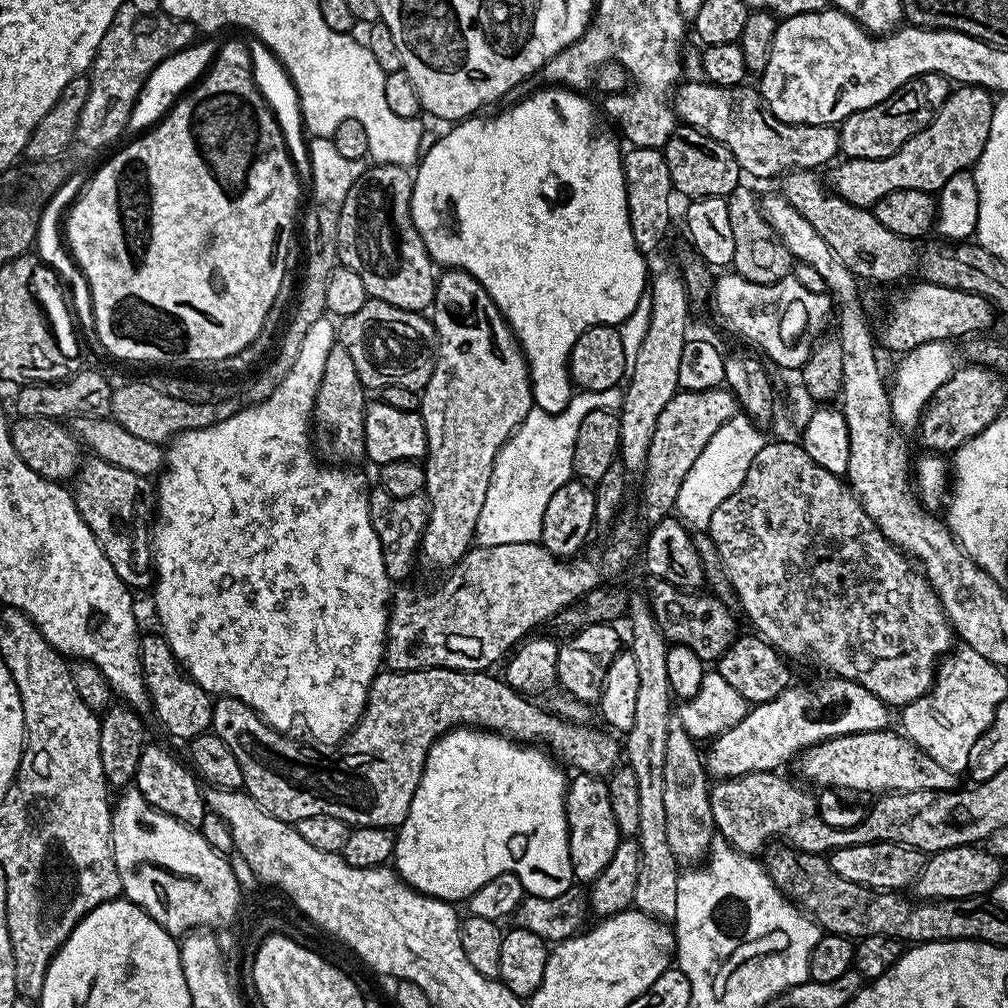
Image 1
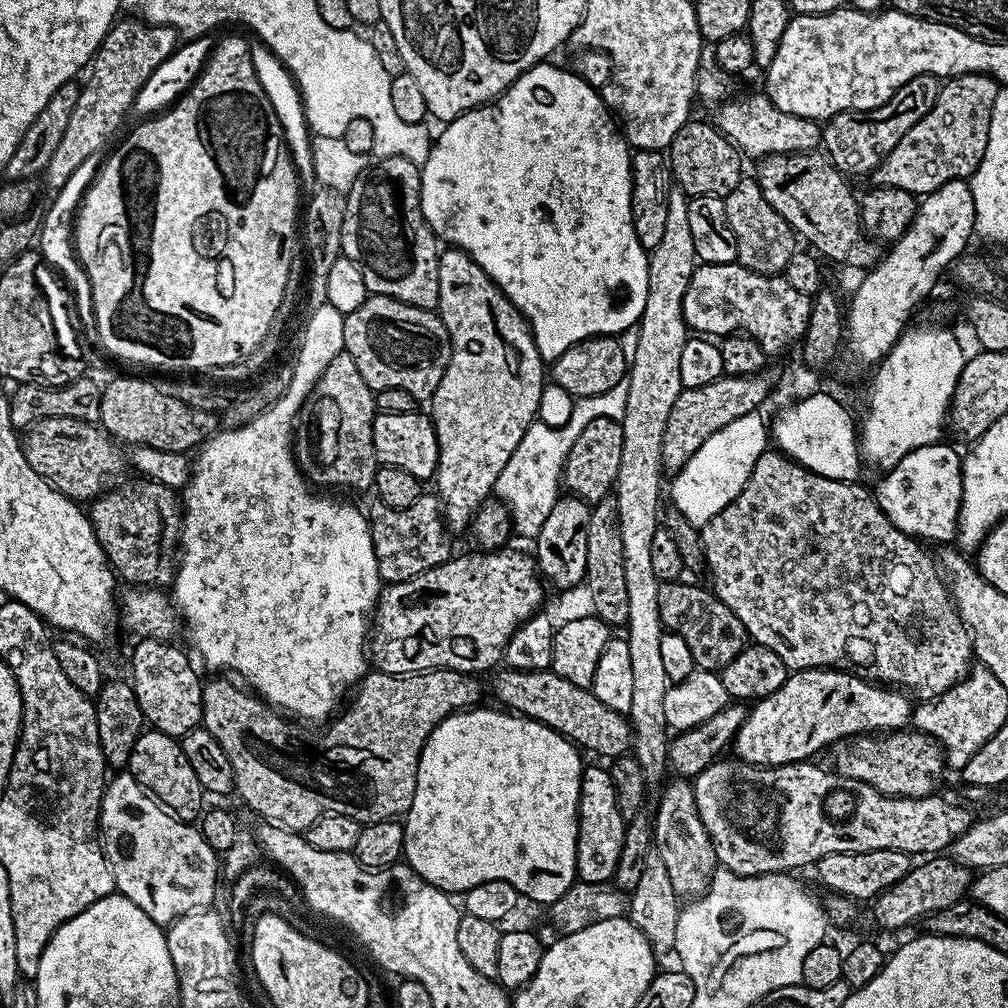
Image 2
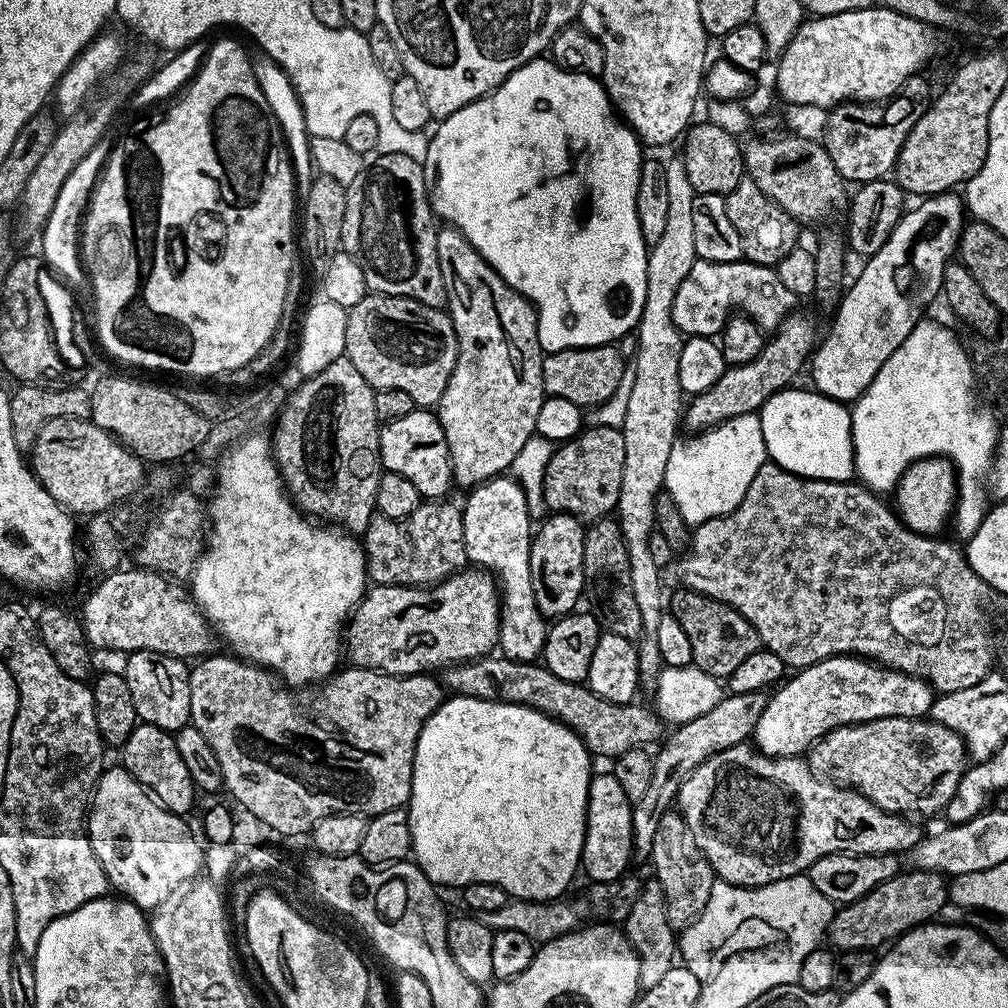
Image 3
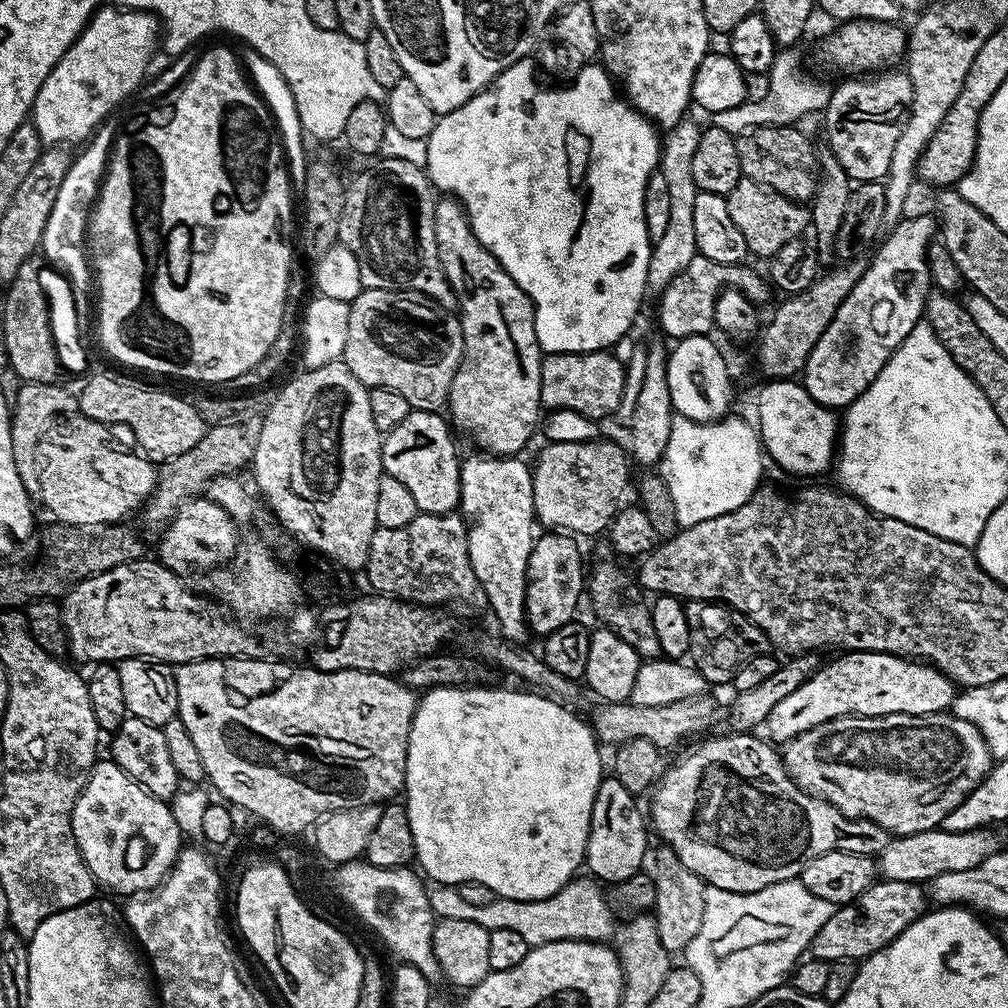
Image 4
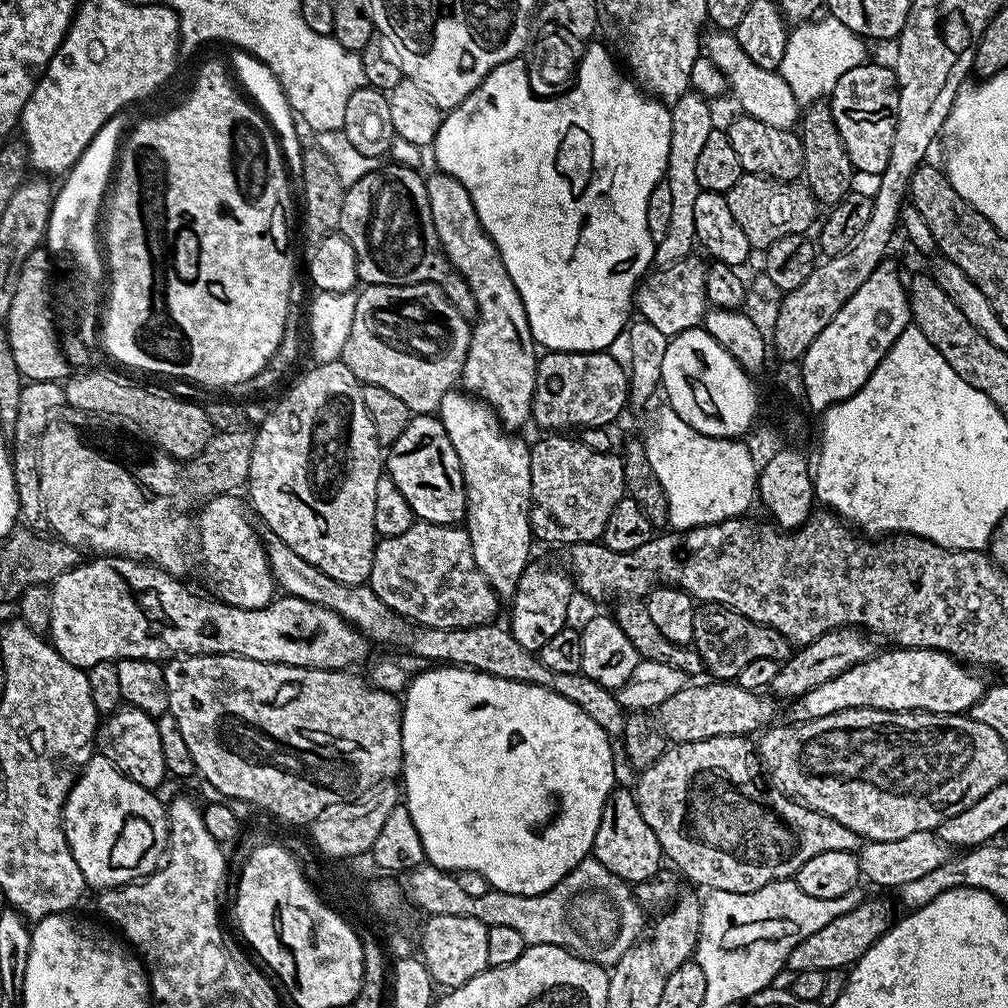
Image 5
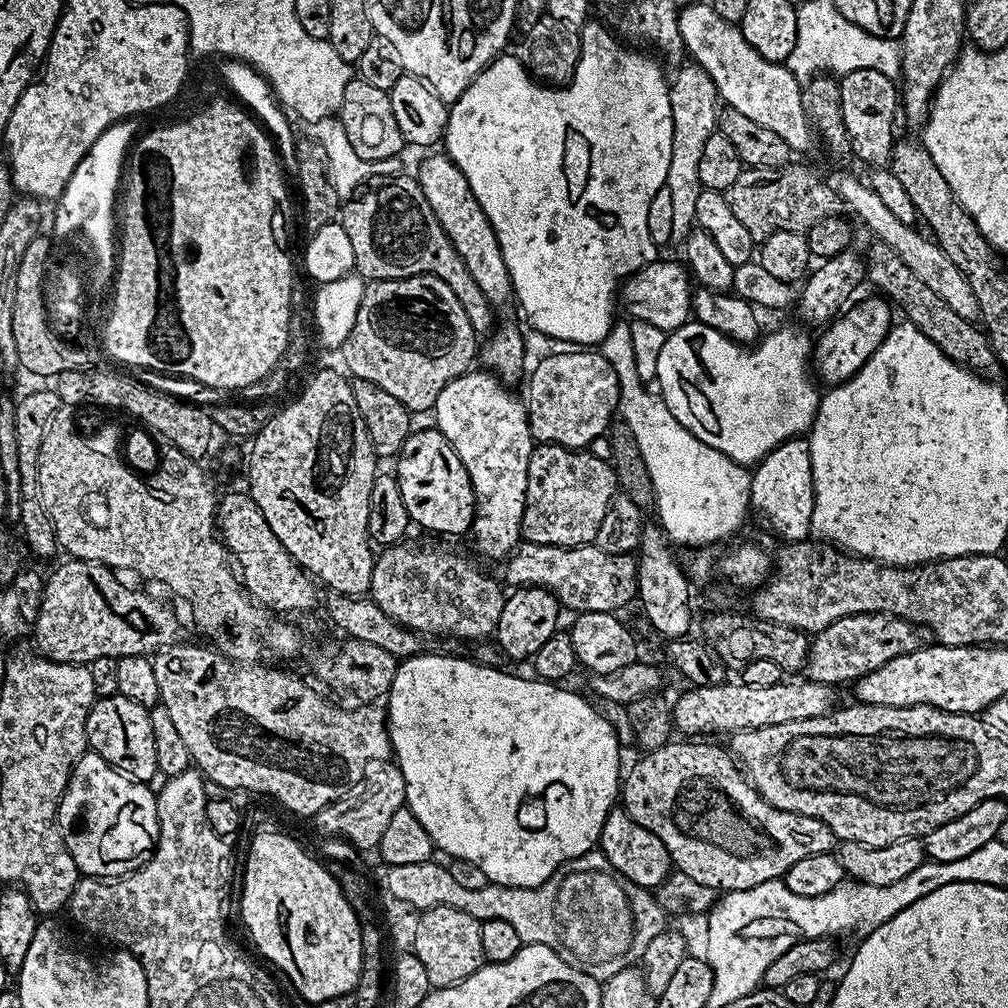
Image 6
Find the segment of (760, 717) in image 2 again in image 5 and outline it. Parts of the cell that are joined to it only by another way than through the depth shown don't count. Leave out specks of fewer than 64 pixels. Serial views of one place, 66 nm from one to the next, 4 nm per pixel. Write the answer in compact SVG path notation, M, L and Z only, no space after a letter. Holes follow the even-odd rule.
M889 647L889 652L877 651L871 660L864 660L842 672L841 675L820 684L806 693L794 703L793 716L797 721L828 717L832 713L844 709L873 708L887 712L937 712L943 716L958 716L967 713L983 698L986 683L971 667L965 666L954 656L947 656L933 648L901 648Z

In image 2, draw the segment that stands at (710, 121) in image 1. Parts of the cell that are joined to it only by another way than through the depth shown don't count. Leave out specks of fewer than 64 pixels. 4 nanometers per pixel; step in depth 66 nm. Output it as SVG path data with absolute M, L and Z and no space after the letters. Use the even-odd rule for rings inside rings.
M760 94L760 96L744 96L741 100L726 100L719 105L721 108L716 112L714 123L745 157L763 158L791 152L812 152L823 141L823 127L817 121L778 110L778 106L774 106L774 102L768 99L767 95Z

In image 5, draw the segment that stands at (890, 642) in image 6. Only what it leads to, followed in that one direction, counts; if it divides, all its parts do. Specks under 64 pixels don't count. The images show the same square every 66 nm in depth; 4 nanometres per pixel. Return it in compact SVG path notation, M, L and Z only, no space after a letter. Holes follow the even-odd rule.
M837 628L834 631L828 631L814 642L799 647L781 663L778 674L769 684L769 693L773 697L797 700L820 684L841 675L846 669L854 667L864 660L871 660L878 651L878 645L875 643L877 644L875 639L868 637L859 629Z

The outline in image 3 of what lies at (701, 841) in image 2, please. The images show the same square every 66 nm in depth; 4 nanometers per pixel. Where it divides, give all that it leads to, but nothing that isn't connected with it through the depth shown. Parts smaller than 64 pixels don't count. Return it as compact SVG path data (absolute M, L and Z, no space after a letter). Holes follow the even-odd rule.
M669 810L662 816L655 833L650 862L654 864L654 878L663 888L666 914L672 927L677 930L687 928L705 908L718 878L708 860L700 857L684 818L677 811Z

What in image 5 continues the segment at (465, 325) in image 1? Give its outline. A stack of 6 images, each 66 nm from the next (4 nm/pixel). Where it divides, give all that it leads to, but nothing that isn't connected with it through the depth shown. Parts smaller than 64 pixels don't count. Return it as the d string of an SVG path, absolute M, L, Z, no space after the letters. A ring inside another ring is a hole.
M436 170L433 173L424 182L430 202L430 218L434 218L434 230L446 258L454 271L462 276L476 303L476 319L471 325L472 337L462 384L472 396L483 400L496 412L505 429L516 430L512 428L520 428L532 420L536 385L538 345L532 337L526 306L512 285L498 246L494 246L486 234L466 186L445 172Z

